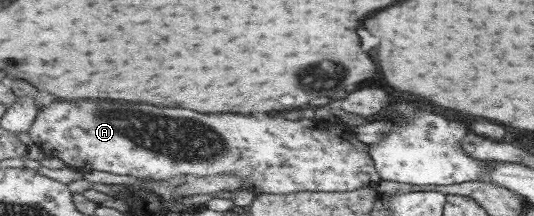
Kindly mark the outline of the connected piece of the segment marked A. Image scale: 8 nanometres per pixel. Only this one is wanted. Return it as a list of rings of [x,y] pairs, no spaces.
[[[87,100],[87,102],[55,102],[55,104],[51,104],[51,106],[47,106],[47,108],[41,108],[40,113],[38,114],[37,119],[35,119],[35,123],[31,127],[29,132],[29,136],[31,140],[39,147],[43,152],[45,152],[46,156],[55,156],[63,159],[67,165],[72,168],[76,168],[77,170],[83,170],[84,172],[90,171],[103,171],[108,173],[113,173],[116,175],[125,175],[125,176],[134,176],[136,178],[144,178],[144,180],[169,180],[175,176],[189,176],[193,179],[200,179],[205,176],[214,176],[215,178],[221,174],[238,174],[244,178],[244,182],[246,182],[243,188],[247,188],[252,193],[255,192],[256,188],[261,188],[264,190],[265,194],[291,194],[295,192],[351,192],[353,190],[361,189],[362,187],[367,187],[369,182],[377,183],[377,180],[380,180],[380,176],[377,176],[377,171],[373,170],[373,163],[371,162],[369,146],[366,143],[362,143],[359,140],[355,140],[353,136],[351,136],[351,132],[349,132],[349,126],[347,126],[347,132],[343,132],[343,128],[339,130],[339,126],[335,128],[335,126],[331,126],[331,124],[323,124],[323,122],[315,122],[315,118],[312,120],[279,120],[279,118],[267,118],[267,120],[259,120],[259,118],[251,118],[251,116],[243,116],[243,114],[199,114],[199,112],[193,112],[193,110],[185,110],[185,108],[159,108],[159,106],[151,106],[151,104],[129,104],[129,102],[113,102],[113,100]]]

